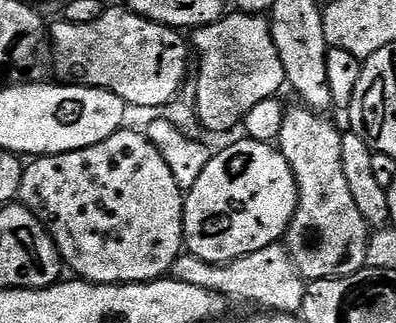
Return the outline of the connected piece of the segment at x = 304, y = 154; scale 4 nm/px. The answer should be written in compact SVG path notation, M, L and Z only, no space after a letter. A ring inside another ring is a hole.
M302 106L287 108L277 141L279 153L289 162L297 182L299 201L287 228L285 247L304 281L332 280L364 271L367 263L369 226L353 202L349 181L341 166L343 132L335 129L323 114Z

